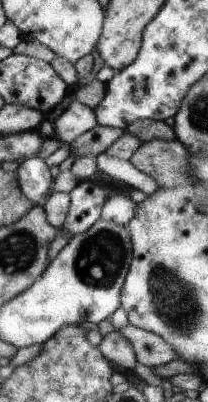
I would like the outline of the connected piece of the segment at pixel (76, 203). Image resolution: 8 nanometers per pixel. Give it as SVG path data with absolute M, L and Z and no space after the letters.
M93 179L77 182L69 192L69 208L60 229L68 231L70 237L85 232L100 219L105 199L104 188Z

